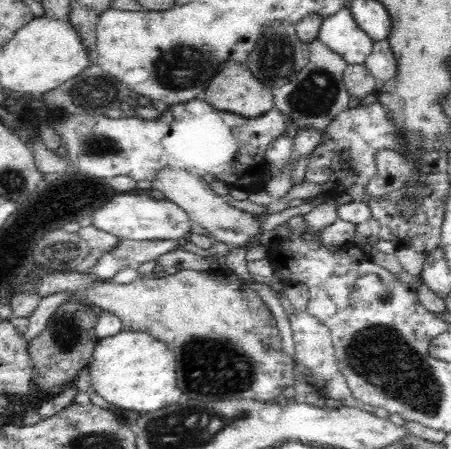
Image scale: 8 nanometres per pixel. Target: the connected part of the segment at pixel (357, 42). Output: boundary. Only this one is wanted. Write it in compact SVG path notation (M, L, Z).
M348 8L324 19L317 39L340 55L347 65L365 64L374 46Z

